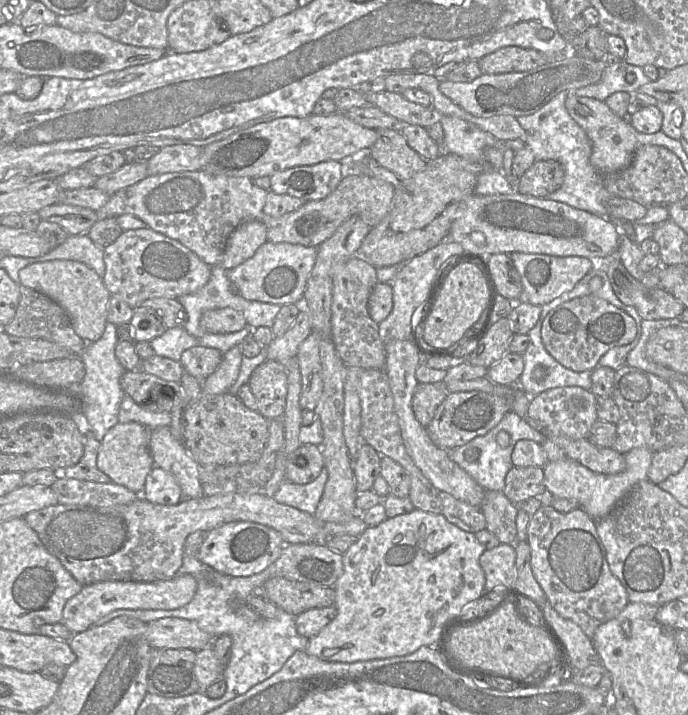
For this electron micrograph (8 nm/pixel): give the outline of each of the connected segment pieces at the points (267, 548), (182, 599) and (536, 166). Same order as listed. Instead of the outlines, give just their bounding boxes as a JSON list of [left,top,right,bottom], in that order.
[[198,521,284,577],[62,574,197,633],[517,160,564,198]]

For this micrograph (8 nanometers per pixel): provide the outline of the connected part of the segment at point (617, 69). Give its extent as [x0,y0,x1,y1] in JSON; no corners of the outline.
[568,60,650,101]

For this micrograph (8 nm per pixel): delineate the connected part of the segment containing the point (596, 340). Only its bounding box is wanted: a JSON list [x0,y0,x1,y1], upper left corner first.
[541,296,636,372]

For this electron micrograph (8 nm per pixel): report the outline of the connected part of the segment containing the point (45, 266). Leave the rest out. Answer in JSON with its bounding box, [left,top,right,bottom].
[19,260,111,343]

